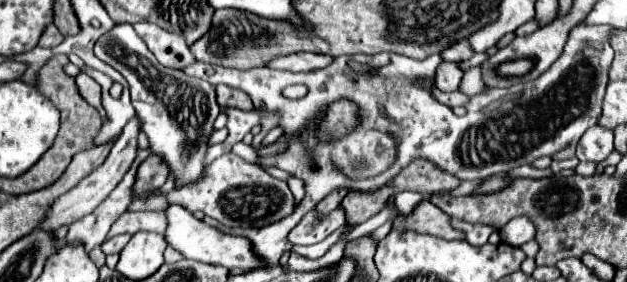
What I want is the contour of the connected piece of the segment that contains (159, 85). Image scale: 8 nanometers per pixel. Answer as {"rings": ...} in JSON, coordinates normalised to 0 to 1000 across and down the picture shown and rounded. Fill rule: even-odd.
{"rings":[[[187,85],[171,121],[164,121],[152,156],[152,199],[180,234],[203,284],[212,383],[222,418],[228,418],[228,468],[241,504],[238,532],[241,546],[263,560],[263,574],[273,589],[273,610],[282,624],[282,660],[317,631],[327,589],[324,560],[330,539],[333,475],[340,468],[340,433],[349,411],[343,312],[327,284],[292,262],[289,248],[266,248],[257,234],[209,85]],[[305,404],[314,418],[314,489],[301,489],[292,454],[295,418],[305,418]]]}

